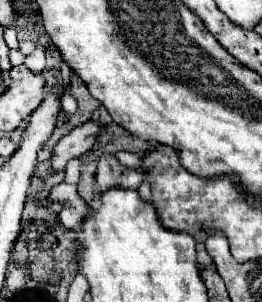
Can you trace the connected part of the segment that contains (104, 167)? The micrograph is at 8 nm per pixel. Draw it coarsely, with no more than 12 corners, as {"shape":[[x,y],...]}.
{"shape":[[114,156],[98,162],[98,190],[138,190],[142,170],[128,170]]}

